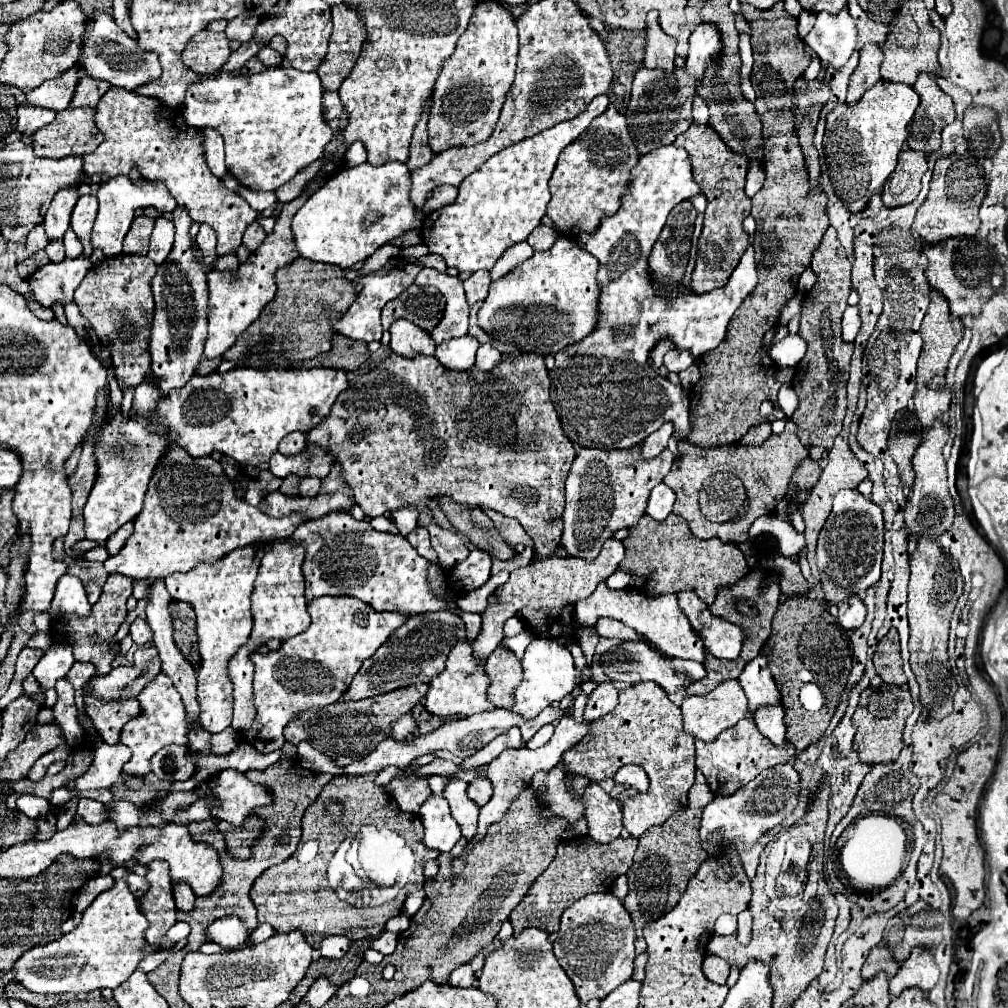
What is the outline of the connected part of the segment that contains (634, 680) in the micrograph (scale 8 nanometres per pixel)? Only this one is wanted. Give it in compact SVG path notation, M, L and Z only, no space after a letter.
M634 640L634 642L622 642L620 646L614 648L610 654L610 660L602 660L602 670L612 682L626 682L626 684L638 684L638 682L656 682L666 694L674 694L678 690L684 690L686 686L692 684L684 674L676 672L672 662L664 658L654 646L650 646L644 640Z

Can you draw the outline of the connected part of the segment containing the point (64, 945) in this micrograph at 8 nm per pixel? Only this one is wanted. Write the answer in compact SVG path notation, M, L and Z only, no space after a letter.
M126 882L116 884L102 892L86 910L82 922L68 934L52 940L46 946L34 946L26 950L12 966L16 982L26 990L38 994L58 992L92 992L102 988L118 988L124 984L138 964L144 960L144 930L148 928L146 916L138 910L138 902L126 890Z

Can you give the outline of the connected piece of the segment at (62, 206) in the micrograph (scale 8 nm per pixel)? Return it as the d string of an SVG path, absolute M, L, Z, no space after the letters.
M78 184L62 188L56 192L46 216L44 216L44 228L50 240L60 240L64 232L70 226L70 214L78 202Z

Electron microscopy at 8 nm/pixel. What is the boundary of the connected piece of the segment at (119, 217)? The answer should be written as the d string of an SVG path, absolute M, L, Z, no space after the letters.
M118 176L118 178L112 178L106 184L102 184L100 190L98 190L98 204L97 218L94 222L94 230L92 230L92 246L102 248L106 256L118 256L122 252L124 236L130 230L130 224L134 220L134 212L140 206L154 206L162 214L164 212L174 212L176 206L178 206L170 198L170 192L164 186L154 184L149 180L144 180L142 185L136 185L128 180L128 176Z

